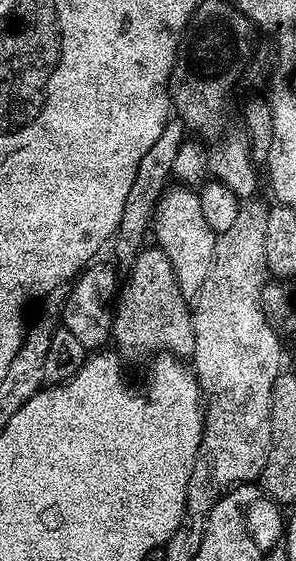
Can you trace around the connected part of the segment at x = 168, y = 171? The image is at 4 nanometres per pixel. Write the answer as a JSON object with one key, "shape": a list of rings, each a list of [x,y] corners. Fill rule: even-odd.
{"shape":[[[171,119],[166,122],[164,131],[160,131],[160,139],[156,139],[156,144],[145,153],[144,159],[140,159],[140,168],[136,171],[136,179],[132,179],[132,188],[128,191],[128,203],[124,203],[124,215],[120,215],[120,227],[112,241],[114,253],[118,256],[119,262],[117,261],[117,264],[119,266],[133,265],[134,260],[147,244],[148,234],[154,224],[155,208],[158,200],[162,198],[163,193],[171,184],[176,155],[187,137],[186,126],[177,119]]]}

